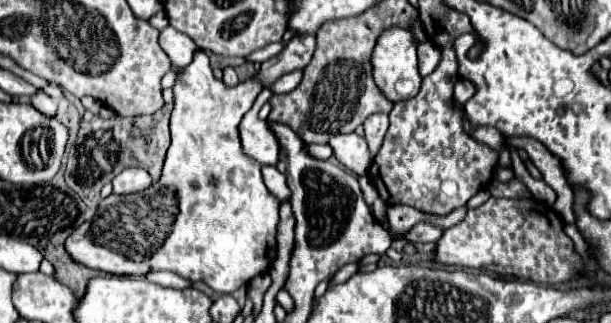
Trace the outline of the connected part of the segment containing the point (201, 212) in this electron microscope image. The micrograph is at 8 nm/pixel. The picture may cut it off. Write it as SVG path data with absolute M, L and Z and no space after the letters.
M198 49L194 61L178 73L174 85L174 111L170 117L172 145L166 153L162 177L146 191L128 195L110 195L100 201L96 217L82 223L68 237L68 253L82 265L114 273L114 275L138 275L144 277L150 271L174 271L190 281L204 281L216 293L232 293L242 285L248 285L252 277L270 269L276 257L276 225L280 203L266 191L262 183L260 163L242 153L238 123L252 107L256 95L264 89L262 81L252 77L236 87L224 87L212 75L208 55Z

